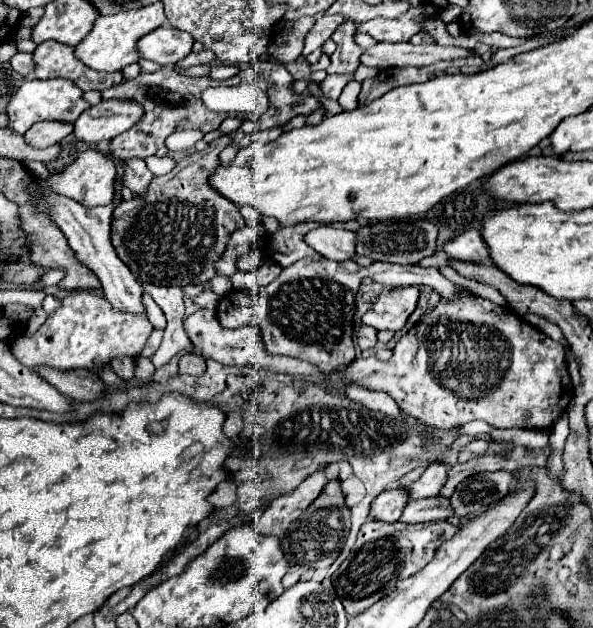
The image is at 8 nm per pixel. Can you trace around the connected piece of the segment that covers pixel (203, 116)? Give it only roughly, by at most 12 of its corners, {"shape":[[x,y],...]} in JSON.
{"shape":[[173,67],[105,89],[135,99],[143,119],[111,139],[119,159],[167,155],[183,129],[215,131],[225,115],[205,109],[211,77]]}

